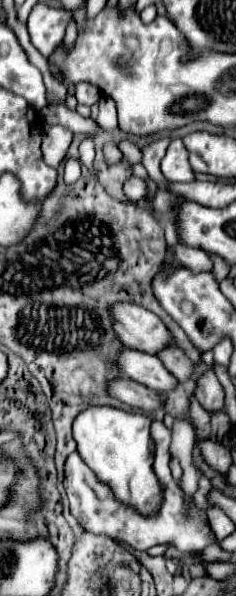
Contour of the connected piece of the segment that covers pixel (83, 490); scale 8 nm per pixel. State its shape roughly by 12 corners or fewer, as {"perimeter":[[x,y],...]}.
{"perimeter":[[152,423],[160,513],[122,507],[78,453],[66,459],[70,513],[86,531],[132,549],[202,551],[216,537],[170,475],[170,431]]}

